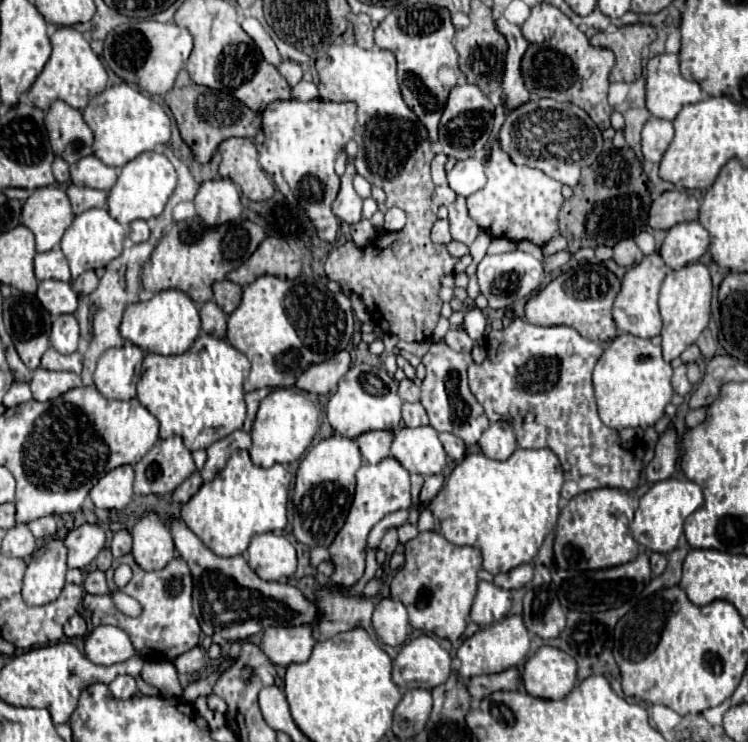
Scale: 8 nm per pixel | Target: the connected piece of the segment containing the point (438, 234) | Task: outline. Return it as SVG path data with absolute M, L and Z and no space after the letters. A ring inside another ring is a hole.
M439 219L439 221L433 225L433 231L431 231L431 241L433 241L433 243L443 243L443 245L447 245L447 243L451 241L449 221Z

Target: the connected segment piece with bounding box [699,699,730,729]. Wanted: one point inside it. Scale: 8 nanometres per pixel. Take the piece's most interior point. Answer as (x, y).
(714, 716)

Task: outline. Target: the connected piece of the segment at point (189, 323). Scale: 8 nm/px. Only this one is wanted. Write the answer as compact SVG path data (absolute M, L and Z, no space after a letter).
M167 289L149 301L139 301L127 305L123 313L123 321L119 325L121 337L143 349L145 353L157 353L157 355L181 355L187 351L195 337L199 335L201 321L199 321L199 311L195 303L177 289Z

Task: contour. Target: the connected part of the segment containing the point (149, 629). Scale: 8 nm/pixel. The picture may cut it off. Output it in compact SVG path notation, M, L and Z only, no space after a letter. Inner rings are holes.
M123 555L119 559L113 561L113 565L107 569L107 583L109 583L109 589L117 589L117 585L113 583L113 571L117 565L121 563L127 563L131 569L133 569L133 577L131 581L121 587L123 593L127 593L129 597L137 599L139 605L141 605L141 611L143 611L143 605L145 605L145 613L147 617L139 619L139 617L127 617L123 613L119 613L111 601L109 595L85 595L83 599L83 607L91 613L91 621L93 625L113 625L113 627L119 627L123 629L133 647L137 649L137 653L145 659L145 661L173 661L177 659L181 653L193 649L197 643L199 643L199 637L201 637L201 629L199 629L199 623L191 611L191 591L193 591L193 581L189 585L189 579L191 579L191 571L187 567L187 563L183 563L183 559L177 555L171 559L171 563L167 563L167 569L163 569L163 577L161 579L161 571L145 571L141 569L135 561L133 561L133 555ZM171 567L187 567L187 569L181 569L183 573L179 575L179 579L171 579Z

